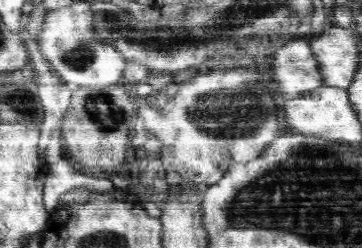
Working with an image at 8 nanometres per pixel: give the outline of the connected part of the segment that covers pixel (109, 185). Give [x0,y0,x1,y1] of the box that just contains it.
[44,158,115,210]

